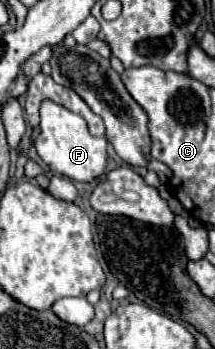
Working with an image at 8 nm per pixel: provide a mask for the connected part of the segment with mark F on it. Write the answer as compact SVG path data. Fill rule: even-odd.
M51 100L41 102L41 124L39 124L39 136L35 138L33 146L41 160L49 166L51 172L63 174L71 180L79 182L93 182L105 172L107 166L107 140L91 136L87 130L87 122L73 114L71 110L63 108L61 104L55 104Z

